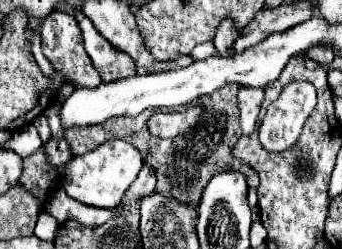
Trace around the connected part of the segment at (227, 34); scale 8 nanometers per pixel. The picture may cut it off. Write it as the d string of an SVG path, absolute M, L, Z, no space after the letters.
M230 17L222 19L220 25L218 25L218 29L216 29L216 35L214 35L214 45L216 45L218 53L230 57L230 55L232 55L230 47L232 47L232 43L236 41L236 37L238 37L238 29L232 25Z

